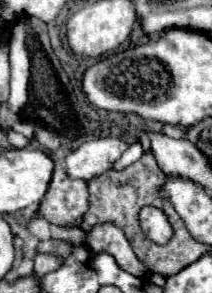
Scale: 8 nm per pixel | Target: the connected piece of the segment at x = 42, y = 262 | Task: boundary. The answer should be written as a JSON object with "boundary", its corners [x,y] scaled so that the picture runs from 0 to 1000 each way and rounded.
{"boundary":[[[179,863],[160,877],[160,932],[179,945],[208,945],[208,932],[236,932],[245,918],[283,911],[283,877],[226,877],[226,863]]]}

